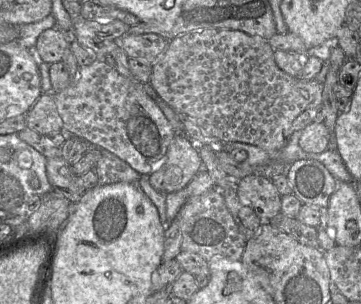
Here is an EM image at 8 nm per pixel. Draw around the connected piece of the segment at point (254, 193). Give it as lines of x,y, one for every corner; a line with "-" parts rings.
249,175
237,183
237,194
244,206
252,207
262,224
281,212
281,196
266,177

